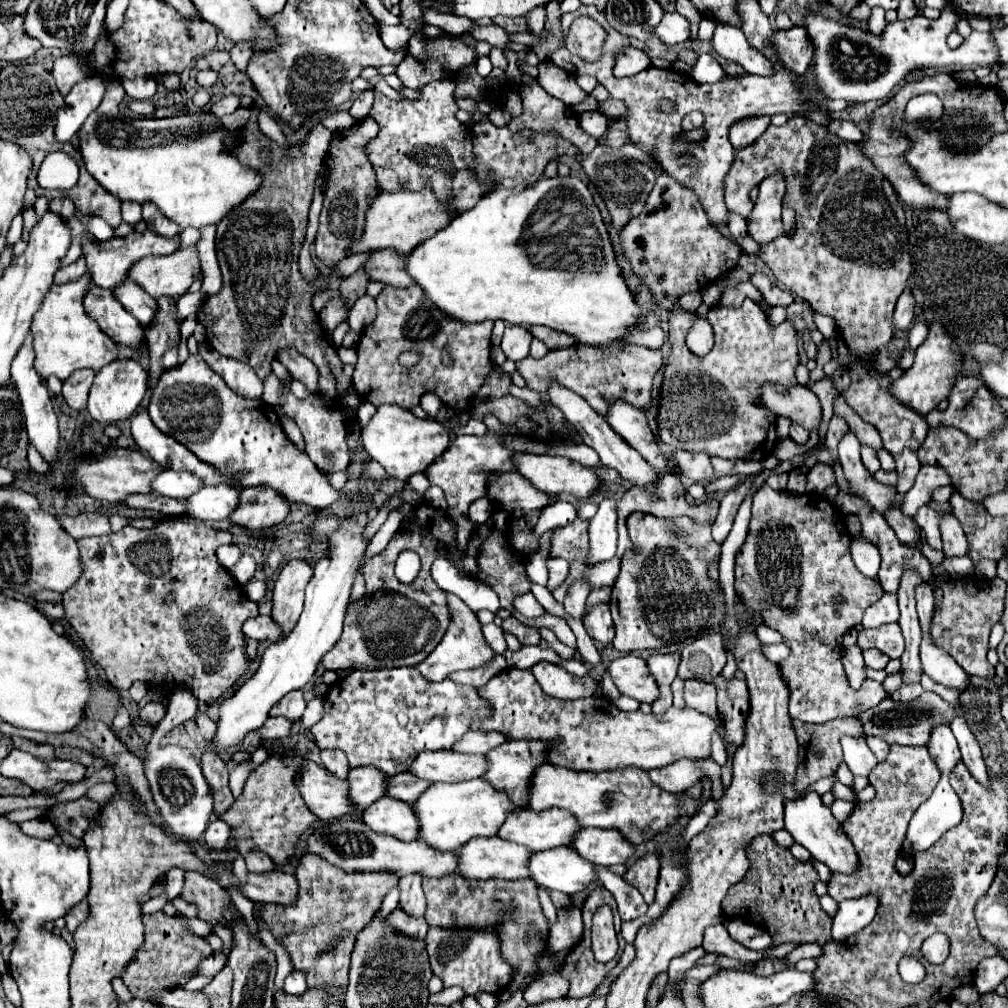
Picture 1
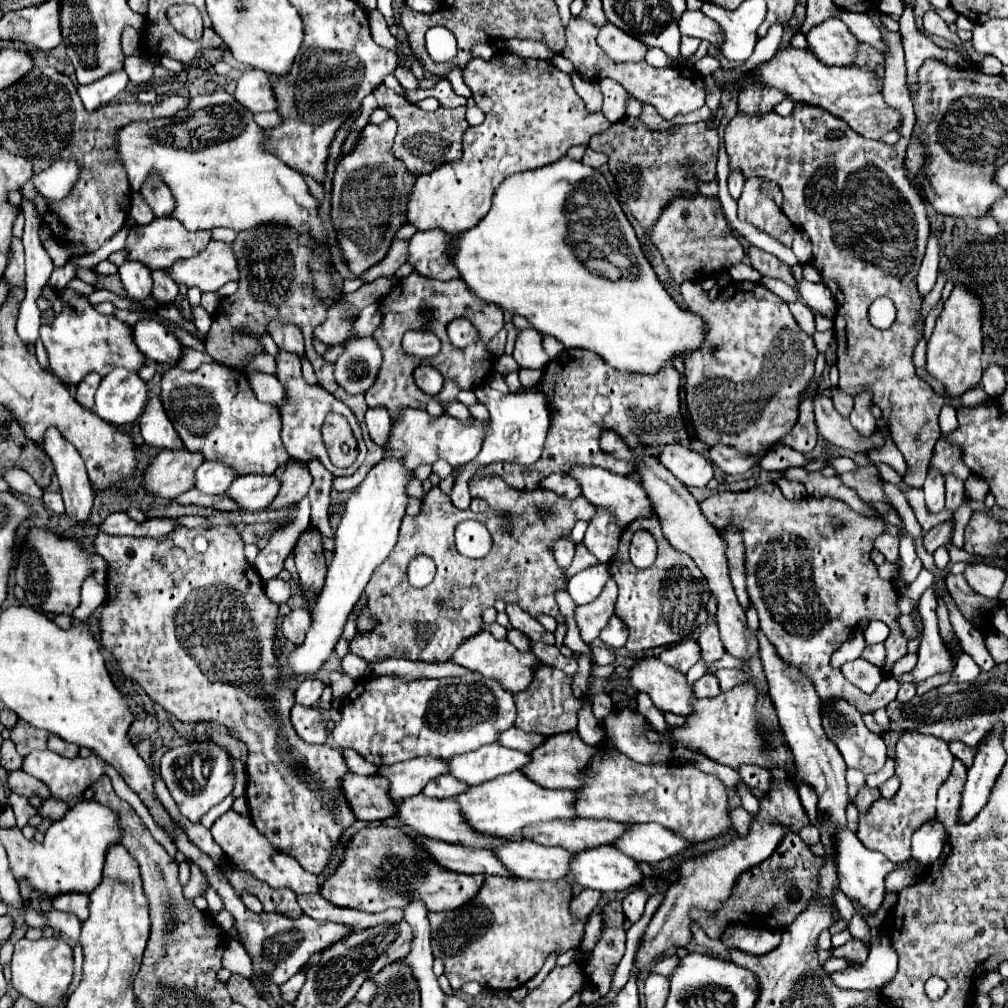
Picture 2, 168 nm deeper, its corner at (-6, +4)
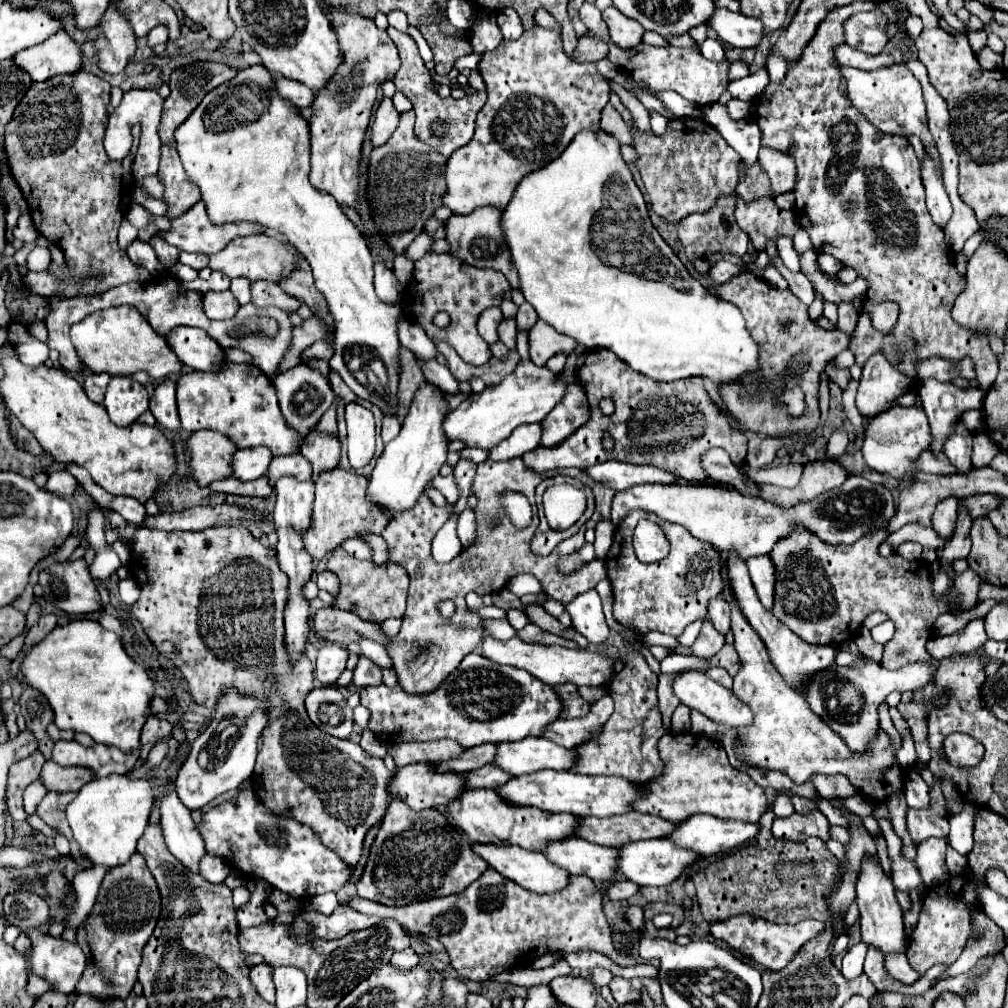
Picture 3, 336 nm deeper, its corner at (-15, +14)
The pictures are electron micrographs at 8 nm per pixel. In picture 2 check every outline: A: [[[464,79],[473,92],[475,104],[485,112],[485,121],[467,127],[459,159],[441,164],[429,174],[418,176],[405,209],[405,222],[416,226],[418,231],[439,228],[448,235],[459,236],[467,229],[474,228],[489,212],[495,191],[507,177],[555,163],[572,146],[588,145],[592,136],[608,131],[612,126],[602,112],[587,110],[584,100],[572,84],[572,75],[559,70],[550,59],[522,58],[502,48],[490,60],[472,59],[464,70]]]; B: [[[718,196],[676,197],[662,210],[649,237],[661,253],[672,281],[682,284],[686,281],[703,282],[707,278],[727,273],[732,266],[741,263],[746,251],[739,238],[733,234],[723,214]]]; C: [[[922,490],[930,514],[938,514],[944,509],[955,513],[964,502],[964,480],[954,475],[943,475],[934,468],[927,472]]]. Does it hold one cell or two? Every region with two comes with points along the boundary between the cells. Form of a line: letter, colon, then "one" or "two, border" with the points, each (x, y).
A: one
B: one
C: two, border (944, 475), (945, 492), (945, 508)

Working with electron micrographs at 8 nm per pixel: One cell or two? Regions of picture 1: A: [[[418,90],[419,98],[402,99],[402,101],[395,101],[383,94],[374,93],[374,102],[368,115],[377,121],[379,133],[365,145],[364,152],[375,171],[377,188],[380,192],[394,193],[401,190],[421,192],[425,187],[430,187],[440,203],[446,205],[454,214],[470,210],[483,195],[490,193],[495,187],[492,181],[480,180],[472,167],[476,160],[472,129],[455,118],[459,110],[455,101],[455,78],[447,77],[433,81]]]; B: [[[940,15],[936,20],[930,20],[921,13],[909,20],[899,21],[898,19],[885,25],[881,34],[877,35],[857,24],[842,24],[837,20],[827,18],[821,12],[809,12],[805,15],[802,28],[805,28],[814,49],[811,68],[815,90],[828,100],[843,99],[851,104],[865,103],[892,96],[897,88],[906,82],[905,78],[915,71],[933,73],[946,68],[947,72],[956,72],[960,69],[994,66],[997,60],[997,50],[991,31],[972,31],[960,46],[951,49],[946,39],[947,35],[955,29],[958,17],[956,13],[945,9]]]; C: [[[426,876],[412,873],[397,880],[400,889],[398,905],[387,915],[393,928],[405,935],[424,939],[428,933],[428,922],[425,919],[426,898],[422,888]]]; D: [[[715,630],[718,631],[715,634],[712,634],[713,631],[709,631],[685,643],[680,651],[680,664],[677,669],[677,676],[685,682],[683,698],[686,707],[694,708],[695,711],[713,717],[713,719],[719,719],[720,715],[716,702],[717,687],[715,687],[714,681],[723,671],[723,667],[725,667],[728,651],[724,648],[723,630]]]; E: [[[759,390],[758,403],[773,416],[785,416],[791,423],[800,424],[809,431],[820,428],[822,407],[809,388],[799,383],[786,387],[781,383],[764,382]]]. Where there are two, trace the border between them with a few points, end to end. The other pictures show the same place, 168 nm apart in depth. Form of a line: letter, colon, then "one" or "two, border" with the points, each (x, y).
A: one
B: one
C: two, border (399, 904), (409, 914), (415, 916), (424, 915)
D: two, border (684, 680), (696, 678), (713, 683)
E: one

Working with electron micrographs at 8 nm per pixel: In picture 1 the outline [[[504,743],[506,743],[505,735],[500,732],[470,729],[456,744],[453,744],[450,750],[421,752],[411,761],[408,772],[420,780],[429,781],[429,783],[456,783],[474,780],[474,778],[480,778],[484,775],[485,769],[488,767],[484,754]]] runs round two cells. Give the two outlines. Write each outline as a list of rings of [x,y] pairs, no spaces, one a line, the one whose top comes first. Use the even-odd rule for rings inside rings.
[[[470,729],[456,744],[453,744],[450,751],[461,754],[484,755],[504,743],[506,743],[505,735],[500,732],[474,731]]]
[[[450,750],[423,751],[411,761],[408,772],[429,783],[456,783],[480,778],[488,763],[484,755]]]

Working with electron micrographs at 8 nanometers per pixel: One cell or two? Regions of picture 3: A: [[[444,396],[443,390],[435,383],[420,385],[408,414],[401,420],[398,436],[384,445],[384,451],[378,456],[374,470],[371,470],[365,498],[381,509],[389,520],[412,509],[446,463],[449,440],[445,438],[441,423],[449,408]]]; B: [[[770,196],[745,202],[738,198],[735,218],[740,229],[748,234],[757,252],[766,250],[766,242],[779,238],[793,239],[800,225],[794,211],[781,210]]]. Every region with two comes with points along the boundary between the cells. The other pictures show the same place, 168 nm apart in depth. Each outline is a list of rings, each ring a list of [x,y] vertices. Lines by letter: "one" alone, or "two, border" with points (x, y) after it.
A: one
B: one

